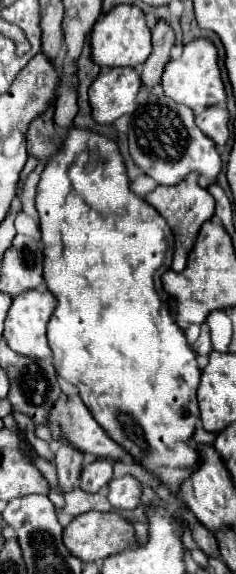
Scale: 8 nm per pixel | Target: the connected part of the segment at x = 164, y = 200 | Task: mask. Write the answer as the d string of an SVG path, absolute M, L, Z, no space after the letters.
M188 174L184 180L180 180L174 186L156 186L154 192L150 192L144 198L150 206L158 210L158 214L170 224L172 234L174 234L174 264L172 270L182 272L186 266L188 252L192 250L192 244L196 240L196 234L200 226L214 216L214 198L206 188L198 186L198 174Z

